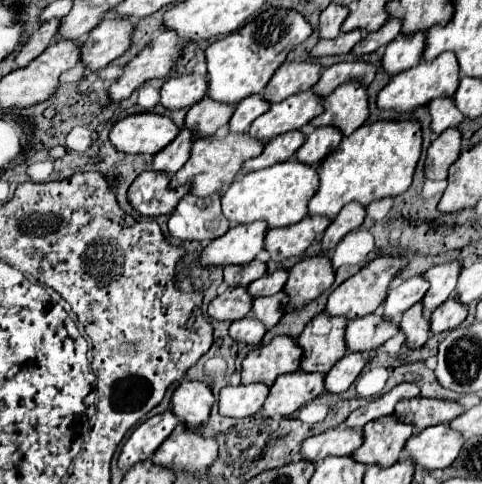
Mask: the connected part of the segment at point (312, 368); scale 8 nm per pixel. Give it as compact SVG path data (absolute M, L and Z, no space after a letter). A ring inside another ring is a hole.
M324 313L314 317L298 337L298 345L304 351L300 369L306 373L328 373L346 353L344 327L346 321L342 317L326 317Z

